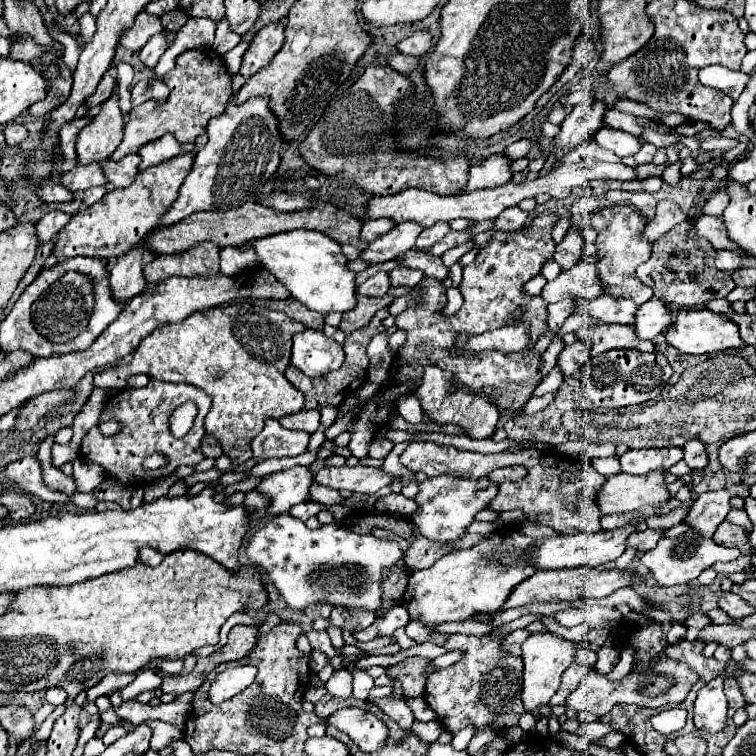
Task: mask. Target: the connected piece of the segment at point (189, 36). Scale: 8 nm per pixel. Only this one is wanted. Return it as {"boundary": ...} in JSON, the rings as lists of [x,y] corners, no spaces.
{"boundary":[[[188,18],[188,22],[178,32],[174,44],[170,44],[168,50],[158,60],[158,64],[154,68],[158,78],[162,78],[164,74],[168,74],[174,68],[174,62],[176,62],[178,54],[182,54],[186,50],[204,50],[204,48],[212,46],[214,30],[216,30],[214,20],[209,18]]]}

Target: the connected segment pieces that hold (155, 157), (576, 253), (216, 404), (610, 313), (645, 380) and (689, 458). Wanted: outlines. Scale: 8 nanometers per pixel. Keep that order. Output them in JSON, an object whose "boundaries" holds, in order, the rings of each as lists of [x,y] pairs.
{"boundaries":[[[[162,136],[162,140],[156,140],[154,144],[146,144],[146,148],[142,148],[140,170],[158,166],[158,164],[162,164],[170,158],[176,158],[180,154],[186,154],[186,152],[196,152],[196,144],[178,144],[178,140],[174,140],[174,136]]],[[[566,234],[564,240],[554,250],[554,260],[562,266],[562,270],[570,270],[576,266],[582,254],[582,238],[576,234]]],[[[228,306],[228,308],[210,308],[190,314],[178,324],[166,324],[156,328],[150,336],[142,340],[136,348],[130,364],[109,367],[94,374],[96,388],[106,390],[124,390],[126,380],[134,374],[146,374],[164,382],[186,382],[204,390],[212,398],[212,410],[206,414],[204,430],[220,440],[224,454],[232,460],[232,468],[238,468],[250,460],[250,440],[258,436],[264,428],[266,418],[280,420],[286,414],[296,414],[304,408],[304,396],[300,390],[284,378],[286,368],[290,366],[292,354],[292,336],[302,332],[306,326],[288,318],[284,312],[274,312],[260,306]]],[[[600,296],[594,302],[586,302],[580,298],[574,298],[576,310],[574,312],[592,312],[598,320],[602,322],[616,322],[616,324],[634,324],[634,314],[638,310],[638,304],[632,300],[618,298],[614,300],[612,296]]],[[[610,350],[600,356],[592,356],[580,372],[582,390],[588,398],[602,408],[622,408],[640,404],[656,398],[672,376],[672,368],[660,352],[638,352],[638,350]]],[[[690,440],[690,444],[684,446],[684,462],[690,468],[706,468],[708,466],[708,452],[706,452],[702,440]]]]}

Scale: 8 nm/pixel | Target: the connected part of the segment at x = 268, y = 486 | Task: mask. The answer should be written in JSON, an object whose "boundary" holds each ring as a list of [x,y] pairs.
{"boundary":[[[296,466],[284,472],[276,472],[266,476],[258,490],[272,498],[272,504],[268,506],[268,512],[282,514],[288,512],[294,504],[306,502],[308,488],[312,484],[312,468],[310,466]]]}

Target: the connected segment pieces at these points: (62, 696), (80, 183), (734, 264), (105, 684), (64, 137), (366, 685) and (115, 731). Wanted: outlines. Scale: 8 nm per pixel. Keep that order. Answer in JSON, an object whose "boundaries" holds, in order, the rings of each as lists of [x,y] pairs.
{"boundaries":[[[[58,686],[48,688],[48,690],[46,690],[46,700],[48,700],[50,704],[54,704],[54,706],[60,706],[60,704],[64,704],[64,700],[66,700],[66,692],[64,692],[62,688],[58,688]]],[[[86,164],[86,166],[76,166],[74,170],[62,174],[58,178],[60,184],[64,184],[70,192],[84,192],[92,186],[108,186],[102,164]]],[[[718,250],[716,252],[716,268],[718,270],[726,270],[726,272],[734,272],[741,265],[741,257],[736,252],[728,252],[728,250]]],[[[116,672],[106,674],[106,676],[96,684],[96,686],[92,686],[92,688],[88,690],[88,702],[86,702],[84,710],[86,710],[88,714],[92,714],[92,716],[98,714],[98,708],[96,708],[96,704],[94,704],[94,698],[98,698],[100,694],[110,696],[112,692],[116,692],[116,690],[128,686],[134,678],[136,678],[134,672],[132,672],[132,674],[116,674]]],[[[82,116],[82,118],[74,118],[74,120],[66,122],[66,124],[62,124],[58,150],[62,152],[62,156],[64,156],[66,160],[74,160],[74,162],[76,162],[76,158],[78,158],[78,156],[76,156],[76,150],[74,150],[76,136],[78,136],[78,132],[80,132],[86,124],[90,124],[90,120],[92,120],[92,116]]],[[[351,663],[348,664],[347,670],[353,676],[352,696],[358,700],[368,700],[369,692],[374,686],[374,680],[366,671],[356,670]]],[[[116,726],[116,728],[110,728],[110,730],[104,734],[102,742],[104,742],[106,746],[110,746],[110,744],[114,744],[118,738],[122,738],[122,736],[126,736],[126,734],[128,734],[128,730],[126,730],[124,726]]]]}

